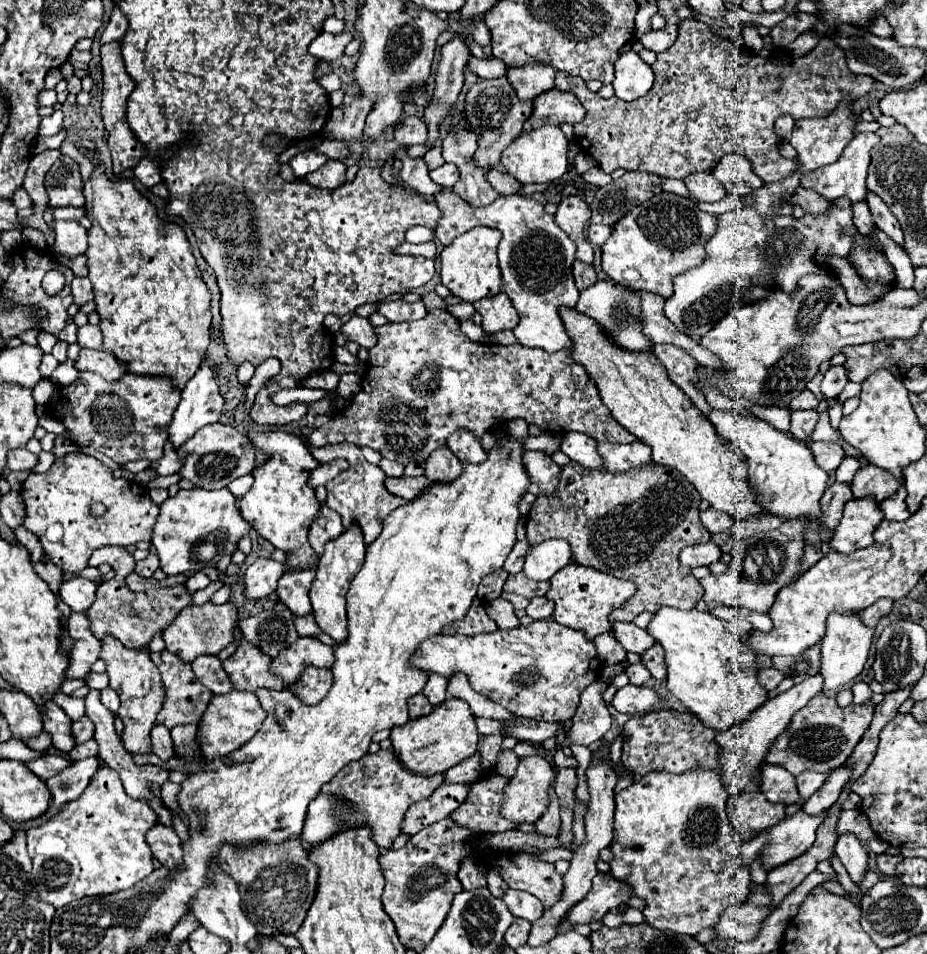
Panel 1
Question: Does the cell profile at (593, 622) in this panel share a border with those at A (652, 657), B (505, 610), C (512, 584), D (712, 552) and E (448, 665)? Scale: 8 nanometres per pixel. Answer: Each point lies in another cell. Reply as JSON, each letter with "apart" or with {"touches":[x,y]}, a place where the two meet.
{"A":"apart","B":"apart","C":{"touches":[548,589]},"D":"apart","E":{"touches":[572,628]}}

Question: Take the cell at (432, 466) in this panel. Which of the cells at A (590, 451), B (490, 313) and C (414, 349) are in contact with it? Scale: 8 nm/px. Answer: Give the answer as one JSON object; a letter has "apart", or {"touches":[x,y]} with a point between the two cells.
{"A":"apart","B":"apart","C":{"touches":[433,450]}}

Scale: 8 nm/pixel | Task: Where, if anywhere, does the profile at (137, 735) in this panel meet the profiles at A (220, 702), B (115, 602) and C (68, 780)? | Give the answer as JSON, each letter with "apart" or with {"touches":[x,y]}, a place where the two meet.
{"A":"apart","B":{"touches":[120,641]},"C":"apart"}

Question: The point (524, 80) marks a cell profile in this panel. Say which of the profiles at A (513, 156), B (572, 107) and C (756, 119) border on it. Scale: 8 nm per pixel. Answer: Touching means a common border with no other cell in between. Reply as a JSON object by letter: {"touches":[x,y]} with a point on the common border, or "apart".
{"A":"apart","B":{"touches":[542,92]},"C":{"touches":[553,80]}}

